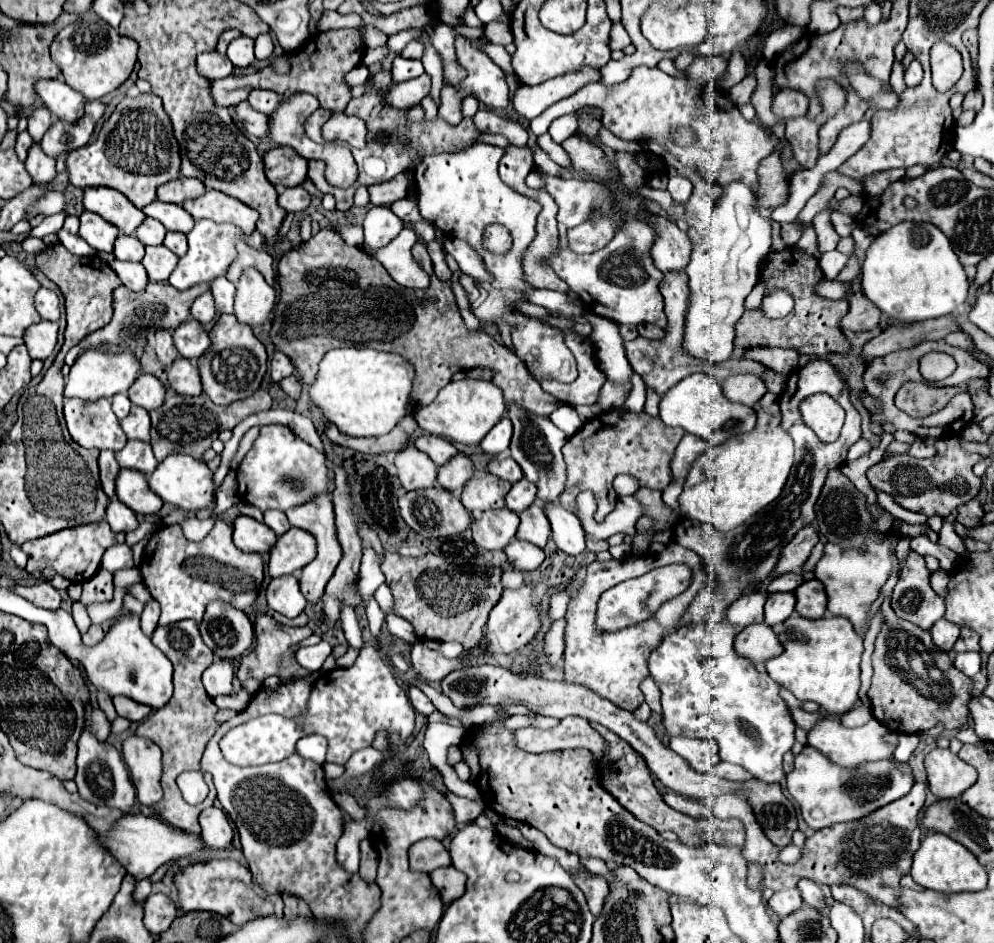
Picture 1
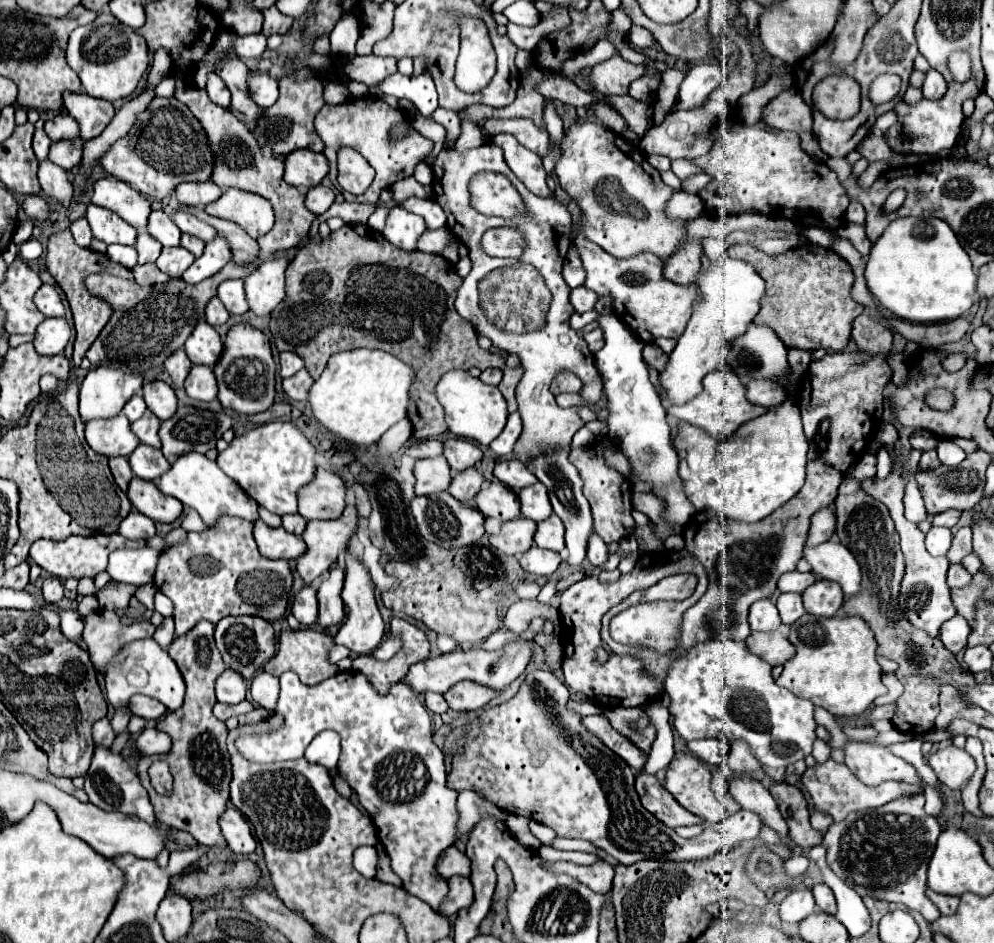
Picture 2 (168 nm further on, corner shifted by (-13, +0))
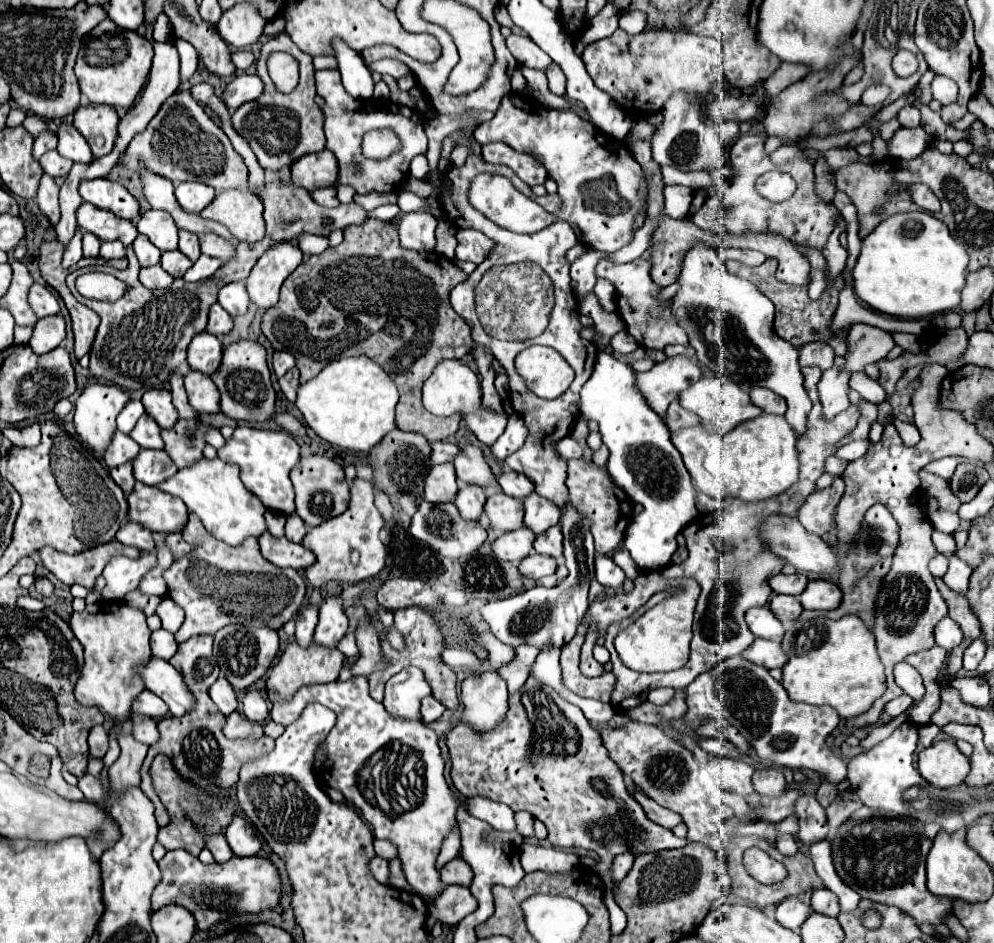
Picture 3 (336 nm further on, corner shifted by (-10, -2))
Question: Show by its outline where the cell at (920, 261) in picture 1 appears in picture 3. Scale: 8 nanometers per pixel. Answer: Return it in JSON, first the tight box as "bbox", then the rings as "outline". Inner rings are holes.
{"bbox":[853,211,967,319],"outline":[[[909,211],[909,213],[897,213],[881,221],[865,239],[861,245],[861,253],[857,259],[857,265],[853,269],[853,283],[855,293],[859,299],[863,299],[873,309],[901,317],[901,319],[923,319],[935,313],[951,311],[959,307],[961,289],[965,285],[967,277],[967,251],[963,245],[959,245],[949,229],[935,219],[927,211]]]}

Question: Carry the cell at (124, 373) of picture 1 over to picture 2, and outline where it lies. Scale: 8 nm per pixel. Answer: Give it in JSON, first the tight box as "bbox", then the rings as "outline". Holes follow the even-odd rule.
{"bbox":[80,365,142,421],"outline":[[[116,365],[92,367],[80,385],[82,421],[118,415],[140,387],[142,373],[126,371]]]}

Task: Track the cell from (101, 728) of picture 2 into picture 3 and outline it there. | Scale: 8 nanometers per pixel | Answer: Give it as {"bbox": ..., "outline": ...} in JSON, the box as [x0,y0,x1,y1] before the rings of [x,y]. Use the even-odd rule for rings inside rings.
{"bbox":[89,725,109,759],"outline":[[[99,725],[95,729],[91,729],[89,733],[89,753],[95,759],[103,759],[105,753],[109,749],[109,739],[107,739],[107,731]]]}

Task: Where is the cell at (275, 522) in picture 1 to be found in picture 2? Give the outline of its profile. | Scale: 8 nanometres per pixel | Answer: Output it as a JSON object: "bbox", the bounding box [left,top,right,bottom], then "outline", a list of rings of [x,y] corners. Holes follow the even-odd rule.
{"bbox":[282,513,306,535],"outline":[[[294,513],[294,515],[284,515],[282,517],[282,527],[292,533],[292,535],[302,535],[304,529],[306,529],[306,519],[302,519],[300,513]]]}

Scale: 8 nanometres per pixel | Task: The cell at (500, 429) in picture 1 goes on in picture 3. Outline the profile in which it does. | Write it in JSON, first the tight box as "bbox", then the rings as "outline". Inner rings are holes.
{"bbox":[491,413,529,461],"outline":[[[513,413],[513,415],[509,417],[509,423],[507,423],[505,433],[503,433],[503,435],[495,441],[495,445],[491,447],[493,455],[495,455],[499,461],[503,461],[505,457],[513,455],[515,451],[519,451],[519,449],[523,447],[525,439],[527,439],[527,433],[529,433],[529,431],[527,431],[523,419],[521,419],[517,413]]]}

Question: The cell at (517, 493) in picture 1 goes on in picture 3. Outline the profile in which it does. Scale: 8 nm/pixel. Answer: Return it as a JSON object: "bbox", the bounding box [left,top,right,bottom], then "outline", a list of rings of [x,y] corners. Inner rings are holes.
{"bbox":[523,493,561,535],"outline":[[[537,493],[527,495],[523,499],[523,505],[525,505],[525,527],[529,527],[533,533],[541,535],[549,527],[559,523],[561,511],[555,509],[555,505],[551,505],[551,501],[539,497]]]}

